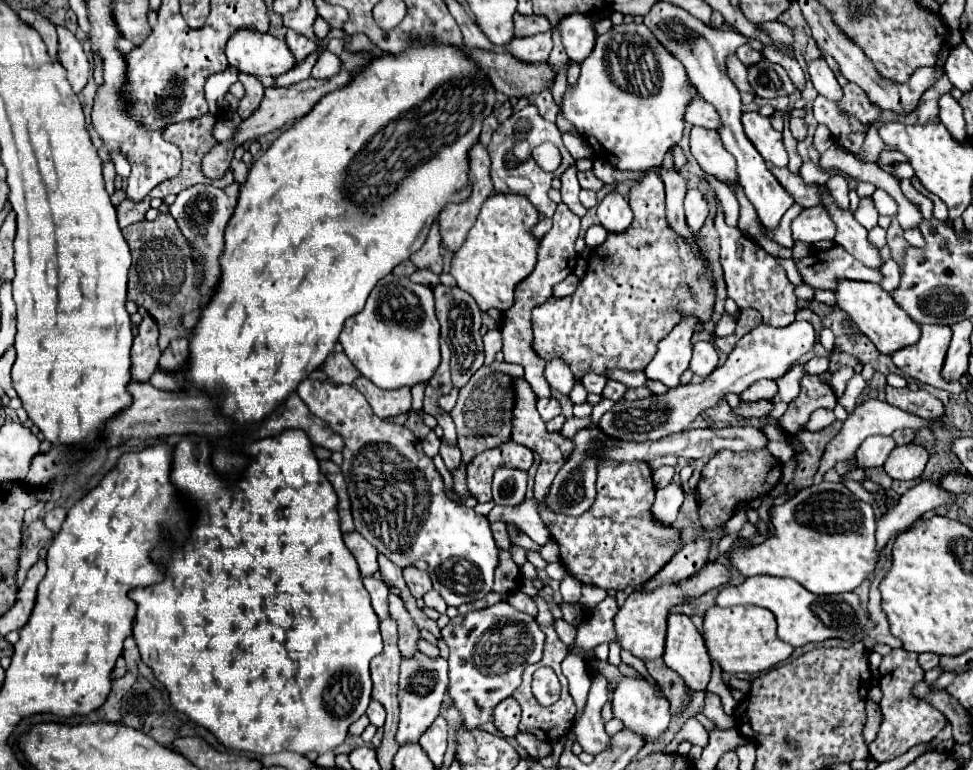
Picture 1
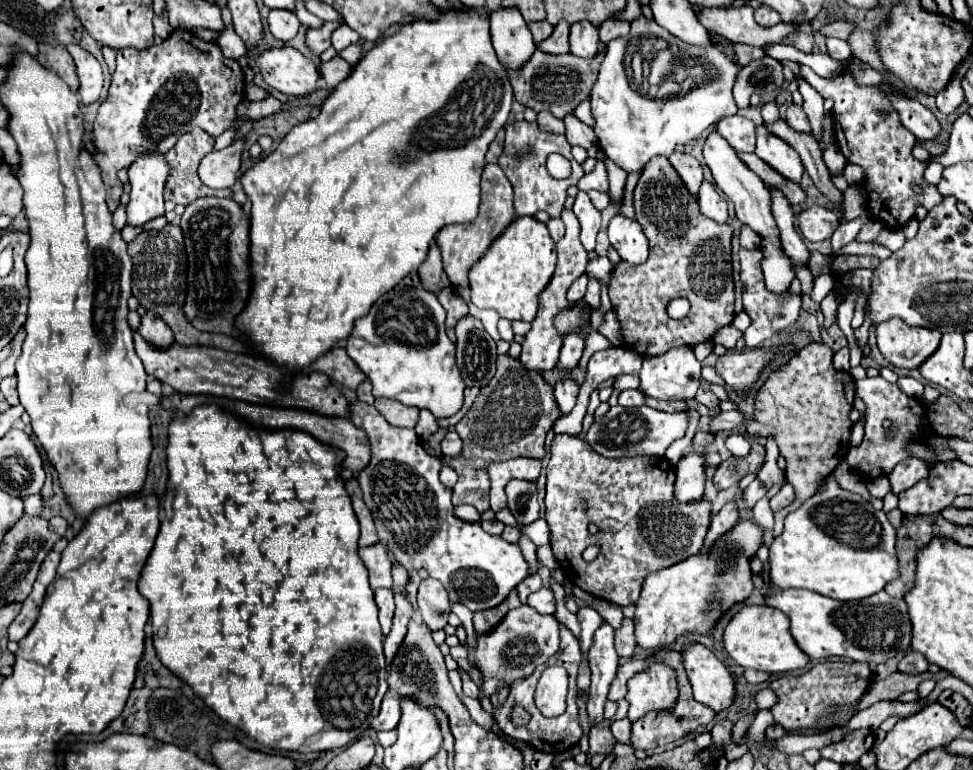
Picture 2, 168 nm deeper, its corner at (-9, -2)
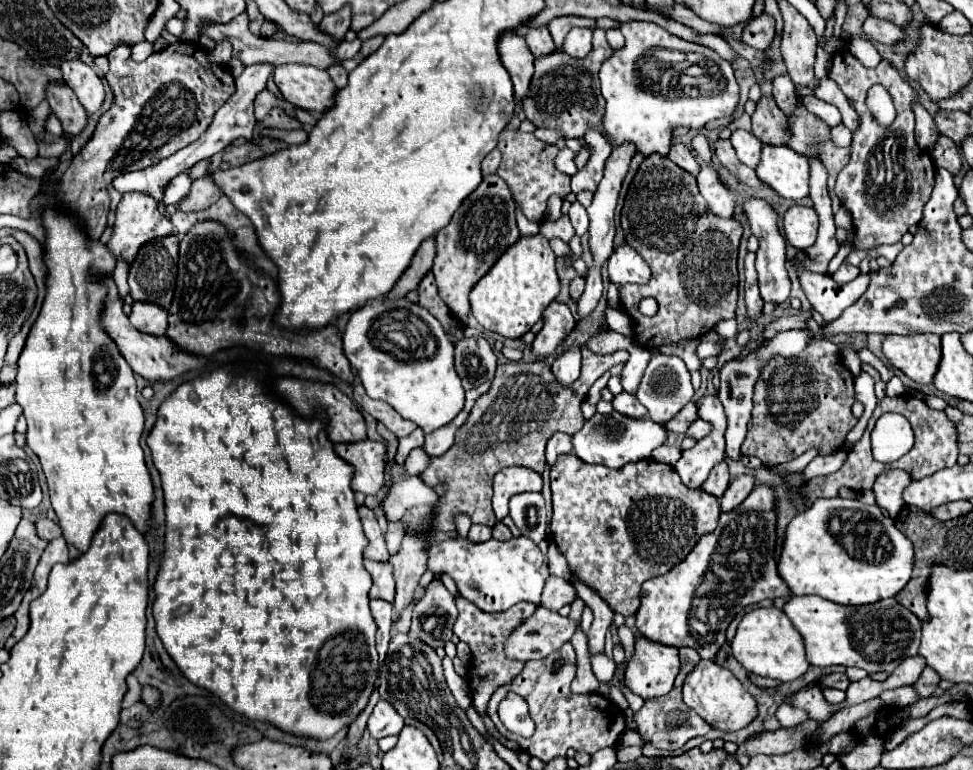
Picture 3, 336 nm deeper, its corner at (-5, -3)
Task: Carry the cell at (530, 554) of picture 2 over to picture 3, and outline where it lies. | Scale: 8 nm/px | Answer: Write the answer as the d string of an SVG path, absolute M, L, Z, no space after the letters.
M521 493L515 495L509 503L511 519L519 527L519 531L533 539L535 543L543 541L547 535L547 509L541 493Z

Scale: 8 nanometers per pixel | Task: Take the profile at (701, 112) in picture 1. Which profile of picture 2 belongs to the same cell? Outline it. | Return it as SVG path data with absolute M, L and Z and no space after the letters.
M725 116L717 120L715 130L737 150L755 152L755 124L743 116Z

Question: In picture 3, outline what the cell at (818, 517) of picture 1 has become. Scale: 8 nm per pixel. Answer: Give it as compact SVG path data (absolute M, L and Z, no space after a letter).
M841 497L817 499L807 511L799 513L791 521L791 525L787 527L785 545L783 545L783 553L781 553L781 559L779 559L779 575L789 585L793 595L819 595L819 597L833 601L833 603L839 603L839 605L869 605L869 603L875 603L875 601L881 601L881 599L887 599L887 597L895 597L895 593L901 591L907 585L907 581L911 579L911 571L913 571L913 543L909 541L909 537L905 537L895 527L895 521L885 517L877 505L865 505L857 499L841 499Z

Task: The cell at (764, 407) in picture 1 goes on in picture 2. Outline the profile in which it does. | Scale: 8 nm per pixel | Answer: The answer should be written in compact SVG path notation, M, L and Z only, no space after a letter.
M731 410L731 412L721 412L717 416L713 416L711 420L711 432L723 432L723 430L733 430L743 422L743 412L739 410Z

